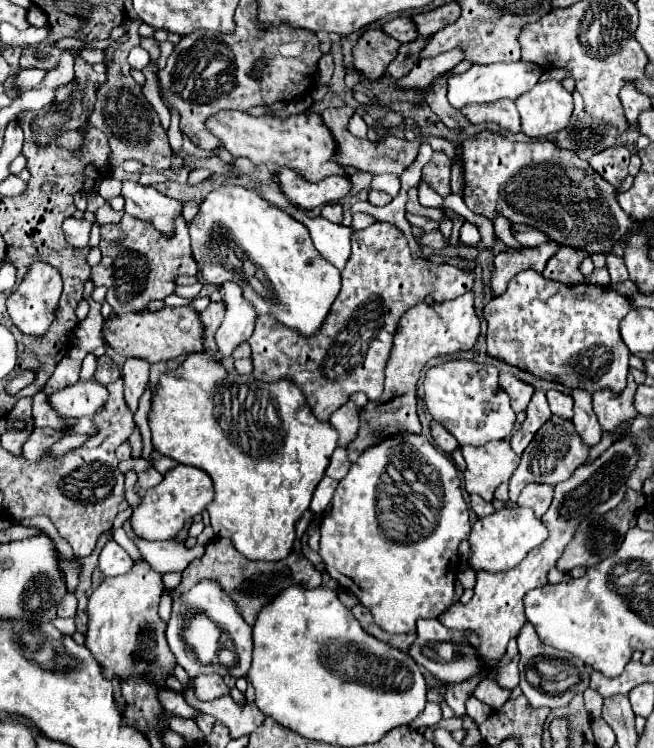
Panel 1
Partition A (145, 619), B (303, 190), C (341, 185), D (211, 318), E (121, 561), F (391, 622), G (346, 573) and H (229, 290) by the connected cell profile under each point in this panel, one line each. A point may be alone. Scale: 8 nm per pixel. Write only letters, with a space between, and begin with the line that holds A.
A
B C
D
E
F G
H

